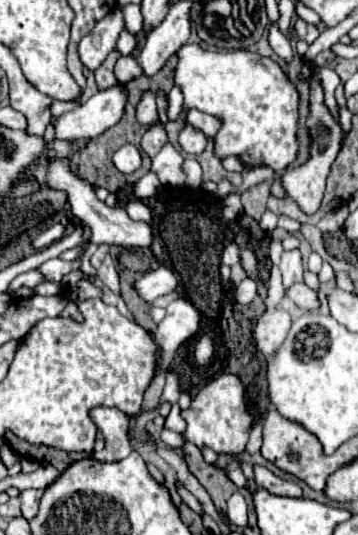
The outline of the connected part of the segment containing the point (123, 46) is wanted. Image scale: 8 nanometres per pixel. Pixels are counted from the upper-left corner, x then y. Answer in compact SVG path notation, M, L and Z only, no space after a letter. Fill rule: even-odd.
M123 31L121 33L121 37L119 37L119 43L117 43L117 51L121 53L121 55L131 55L133 53L133 49L135 49L135 45L137 45L137 41L135 41L135 37L129 33L129 31Z

